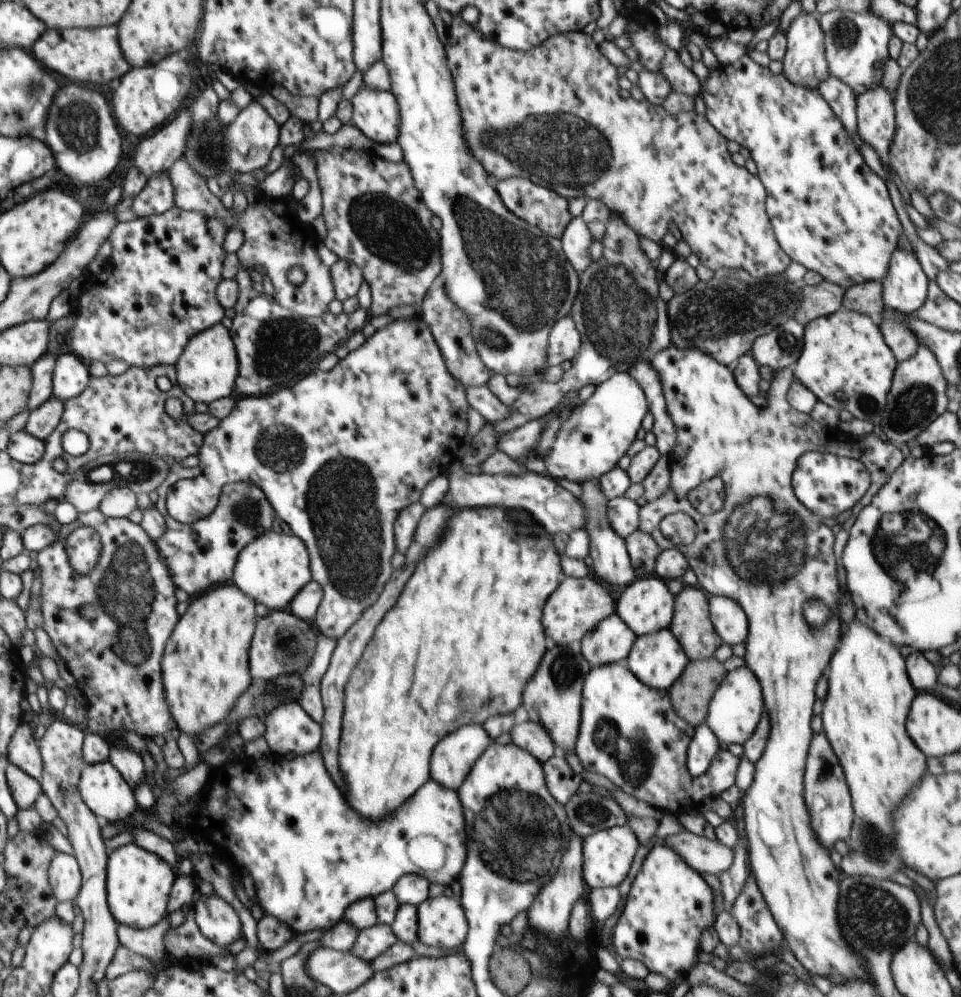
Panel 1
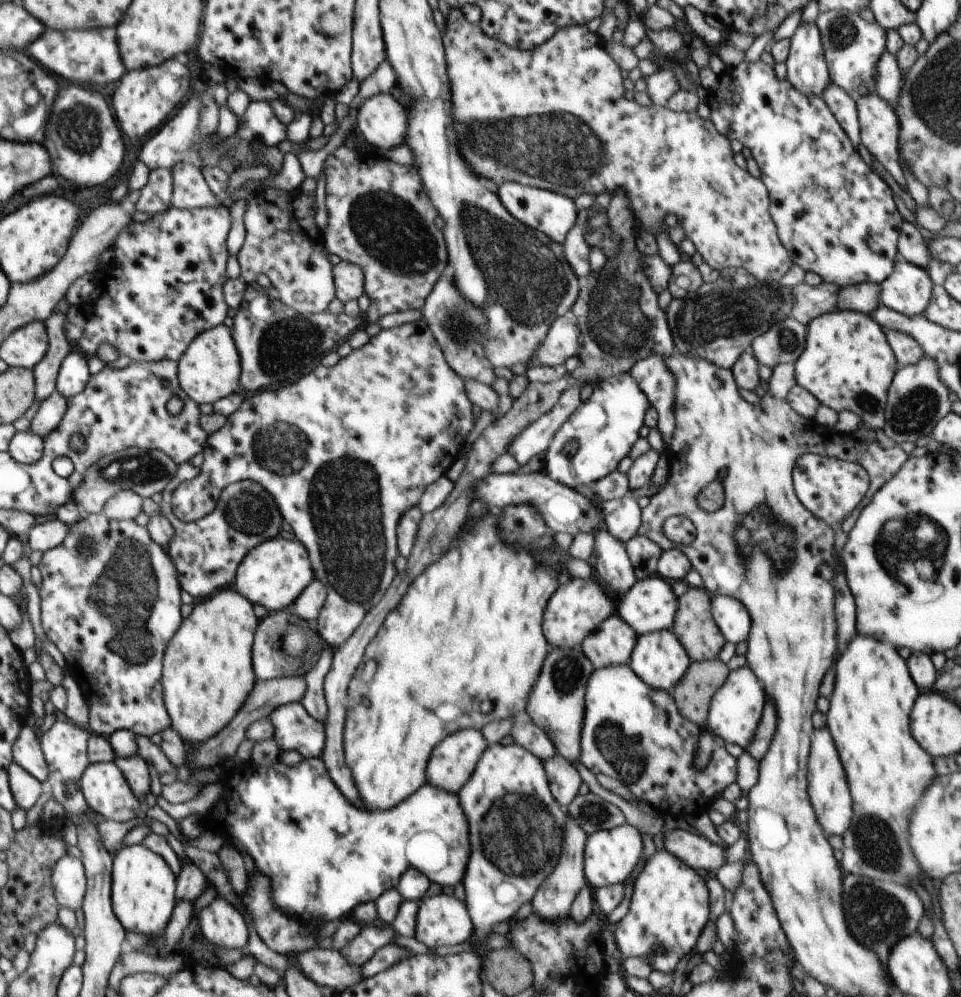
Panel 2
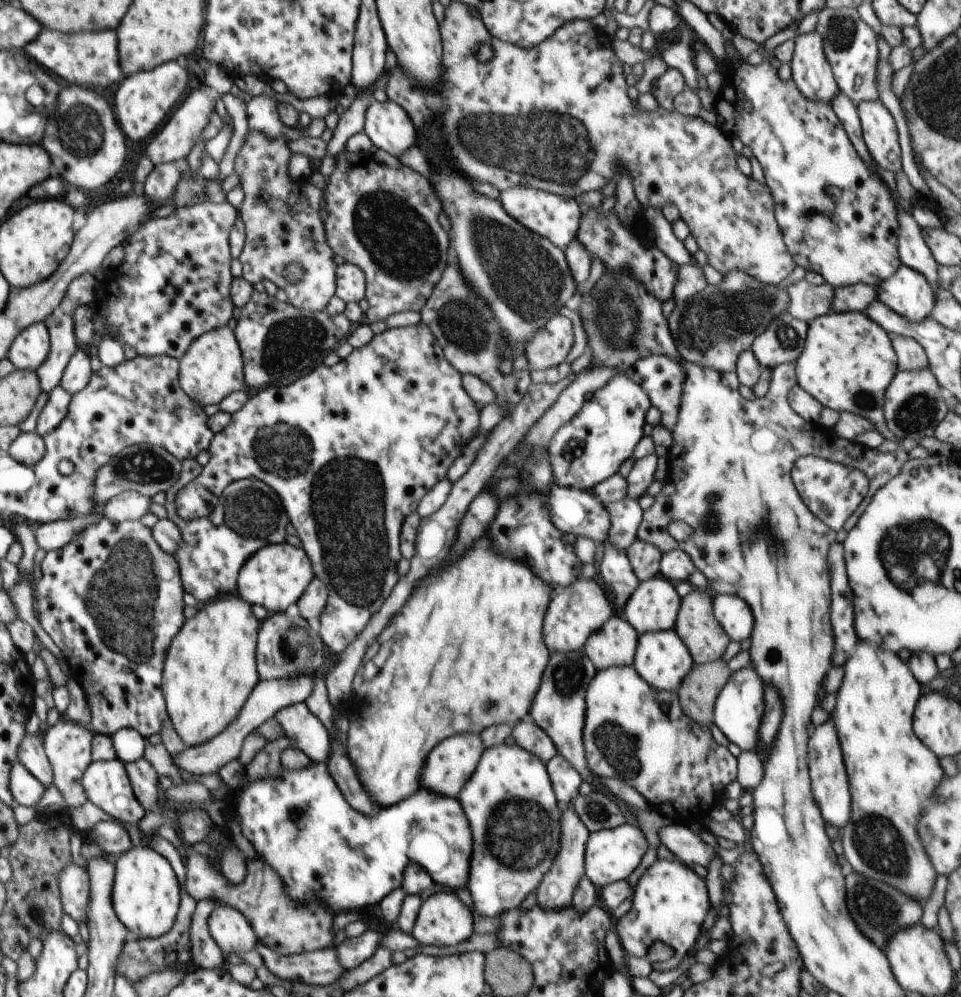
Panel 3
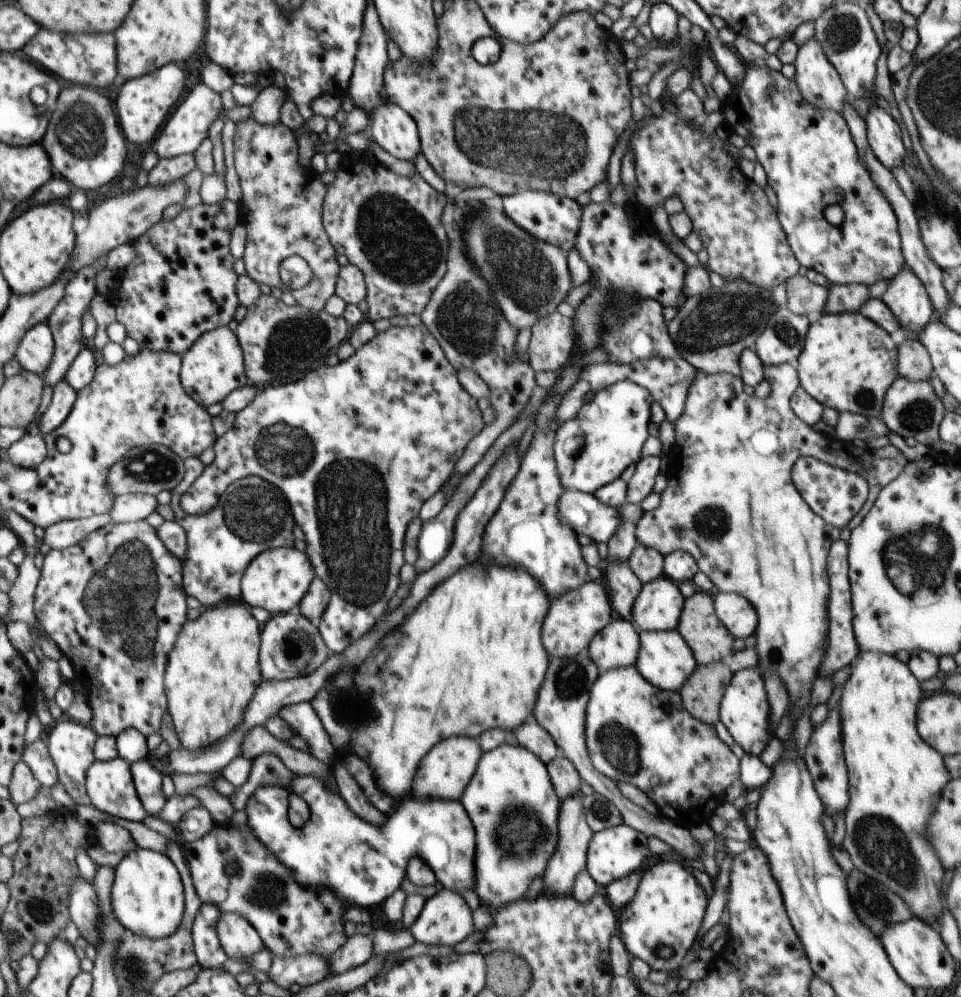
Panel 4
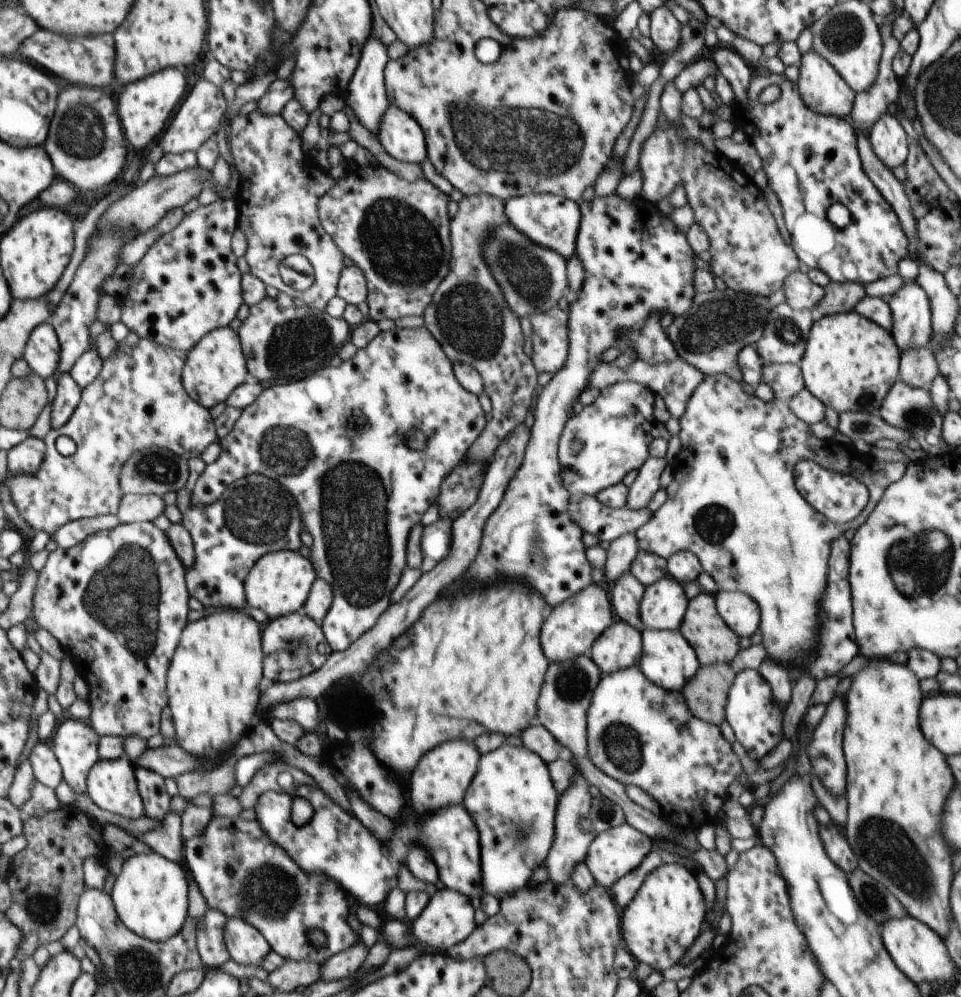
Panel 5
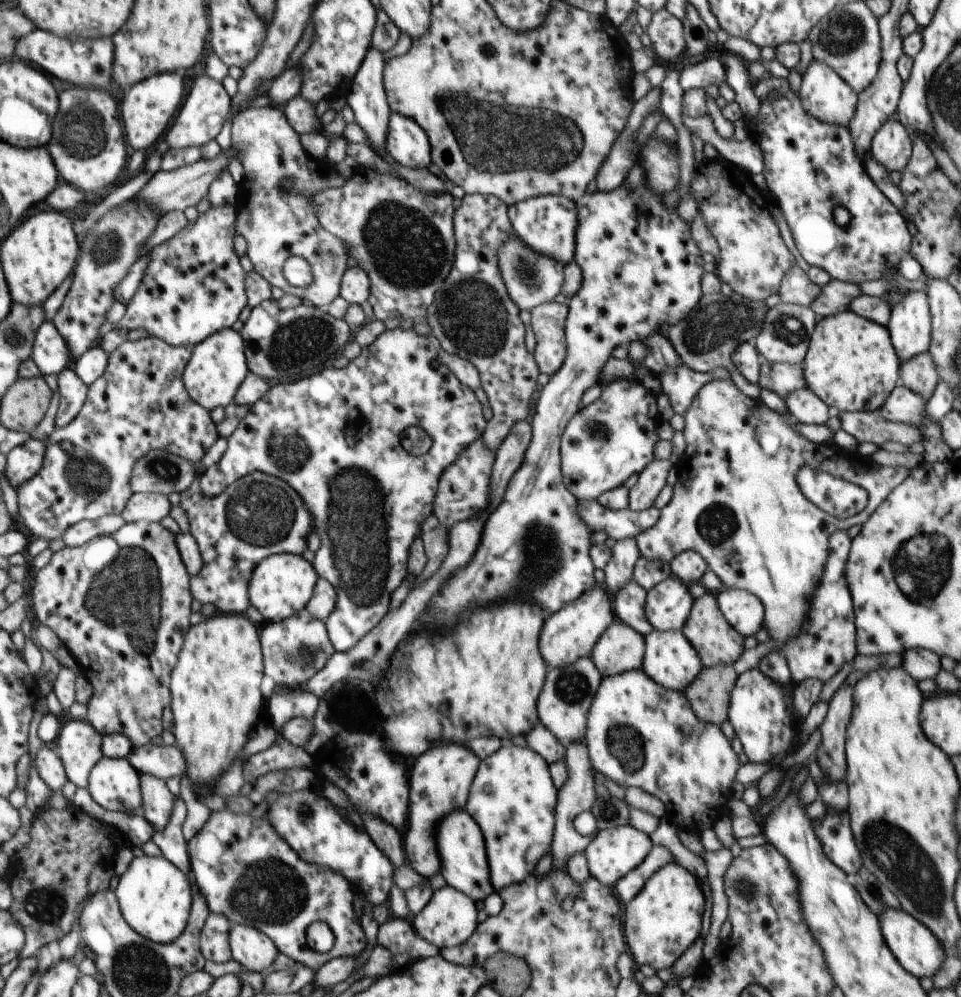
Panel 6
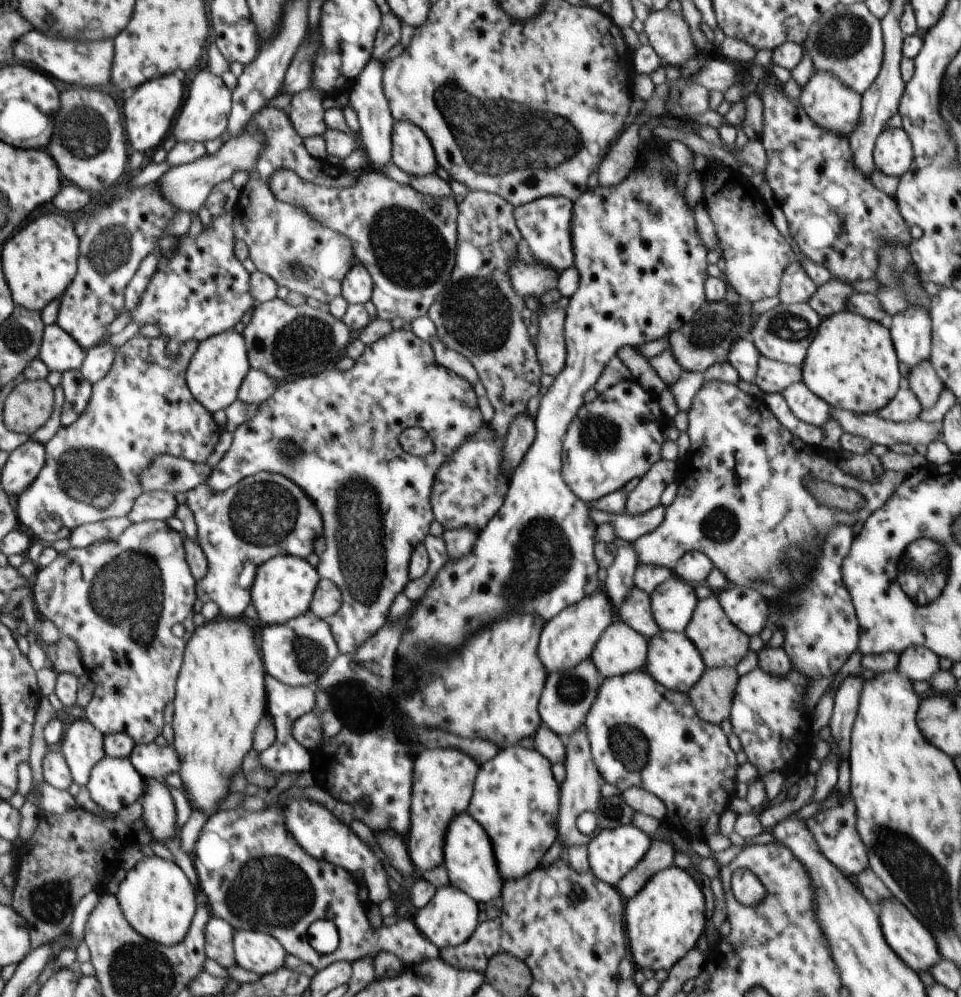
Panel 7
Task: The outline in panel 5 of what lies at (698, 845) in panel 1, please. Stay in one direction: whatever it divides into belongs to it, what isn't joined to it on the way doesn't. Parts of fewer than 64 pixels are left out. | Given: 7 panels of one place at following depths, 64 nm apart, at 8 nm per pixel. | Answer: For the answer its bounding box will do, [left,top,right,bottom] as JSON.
[537,655,676,842]

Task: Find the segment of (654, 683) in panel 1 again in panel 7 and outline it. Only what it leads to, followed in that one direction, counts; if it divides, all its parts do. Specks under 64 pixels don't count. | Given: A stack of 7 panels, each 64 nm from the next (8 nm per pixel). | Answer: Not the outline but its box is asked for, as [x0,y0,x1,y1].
[646,631,706,693]

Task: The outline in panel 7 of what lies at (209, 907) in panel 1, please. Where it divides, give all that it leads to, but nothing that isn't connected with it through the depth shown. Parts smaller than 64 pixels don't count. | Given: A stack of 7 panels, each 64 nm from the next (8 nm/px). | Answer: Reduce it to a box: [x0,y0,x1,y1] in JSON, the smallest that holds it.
[233,930,288,978]

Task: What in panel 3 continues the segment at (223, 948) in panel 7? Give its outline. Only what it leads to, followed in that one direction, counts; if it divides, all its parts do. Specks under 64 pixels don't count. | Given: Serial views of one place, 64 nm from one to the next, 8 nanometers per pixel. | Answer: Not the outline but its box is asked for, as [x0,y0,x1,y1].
[191,899,226,969]

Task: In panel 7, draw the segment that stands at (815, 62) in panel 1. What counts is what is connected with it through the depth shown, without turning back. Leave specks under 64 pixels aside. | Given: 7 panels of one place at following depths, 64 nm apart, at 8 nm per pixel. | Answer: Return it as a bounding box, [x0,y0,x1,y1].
[799,71,861,137]

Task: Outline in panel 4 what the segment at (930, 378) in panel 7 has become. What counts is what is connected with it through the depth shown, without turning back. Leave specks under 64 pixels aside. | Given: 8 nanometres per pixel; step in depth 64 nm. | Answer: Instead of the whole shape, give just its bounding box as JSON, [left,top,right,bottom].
[897,340,934,381]

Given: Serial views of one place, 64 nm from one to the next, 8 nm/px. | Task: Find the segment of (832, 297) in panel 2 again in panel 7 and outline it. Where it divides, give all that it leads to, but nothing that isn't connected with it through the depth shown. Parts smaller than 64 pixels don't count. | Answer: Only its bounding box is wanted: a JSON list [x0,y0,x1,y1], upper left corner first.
[779,260,817,304]

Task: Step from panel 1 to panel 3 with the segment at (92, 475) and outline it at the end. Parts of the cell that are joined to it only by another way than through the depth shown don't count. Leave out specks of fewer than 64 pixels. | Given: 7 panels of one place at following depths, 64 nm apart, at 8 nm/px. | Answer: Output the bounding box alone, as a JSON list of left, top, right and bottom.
[92,444,182,513]

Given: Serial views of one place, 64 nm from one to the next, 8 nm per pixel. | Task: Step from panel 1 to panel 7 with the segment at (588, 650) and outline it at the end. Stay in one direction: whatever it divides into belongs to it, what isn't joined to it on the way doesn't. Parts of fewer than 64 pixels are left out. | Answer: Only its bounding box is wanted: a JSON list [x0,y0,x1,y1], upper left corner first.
[590,619,649,678]

